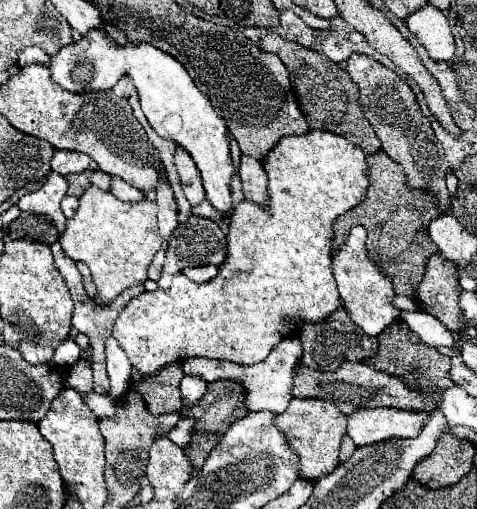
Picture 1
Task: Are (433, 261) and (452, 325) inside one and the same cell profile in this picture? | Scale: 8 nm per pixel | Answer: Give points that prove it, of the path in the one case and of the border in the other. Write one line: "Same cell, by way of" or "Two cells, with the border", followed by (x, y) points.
Same cell, by way of (450, 299)

